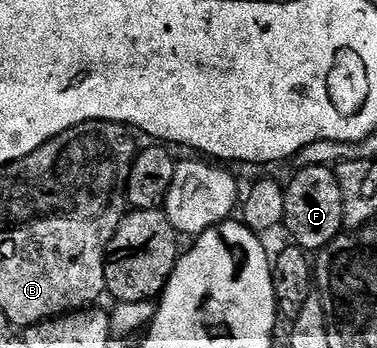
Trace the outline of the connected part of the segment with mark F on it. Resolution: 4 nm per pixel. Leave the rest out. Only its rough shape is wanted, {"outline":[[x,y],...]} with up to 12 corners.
{"outline":[[331,167],[287,181],[283,231],[309,254],[345,231]]}

